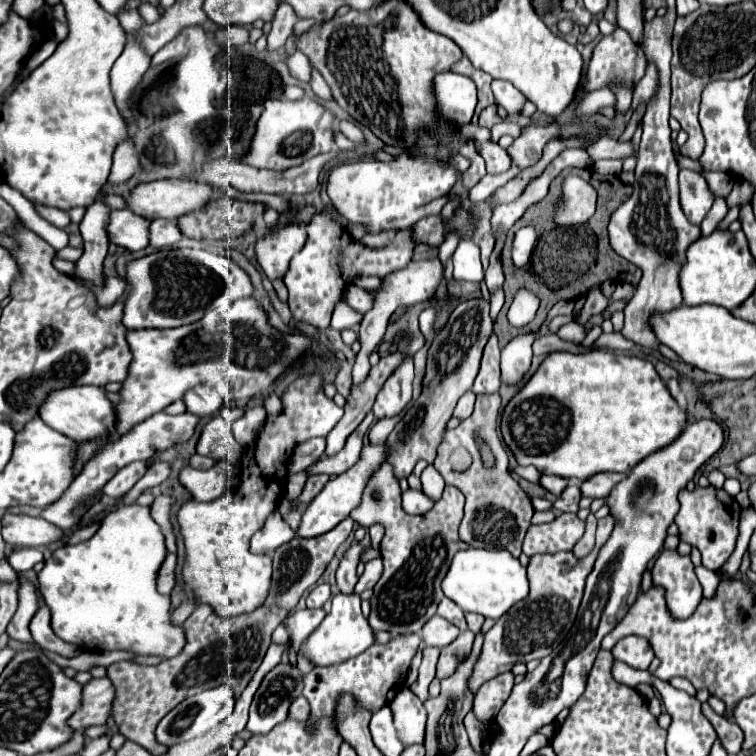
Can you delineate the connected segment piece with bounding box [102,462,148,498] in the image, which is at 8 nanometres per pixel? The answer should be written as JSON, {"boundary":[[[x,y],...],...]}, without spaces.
{"boundary":[[[132,462],[128,466],[120,468],[114,474],[114,478],[110,478],[106,482],[106,486],[102,488],[102,492],[108,494],[108,496],[114,496],[114,498],[124,496],[146,474],[146,468],[148,468],[148,462]]]}

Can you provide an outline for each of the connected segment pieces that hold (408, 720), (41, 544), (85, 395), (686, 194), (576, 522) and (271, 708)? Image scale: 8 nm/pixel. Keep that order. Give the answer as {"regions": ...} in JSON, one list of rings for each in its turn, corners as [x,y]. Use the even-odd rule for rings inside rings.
{"regions":[[[[410,688],[400,690],[396,698],[388,704],[394,716],[394,728],[402,744],[422,744],[426,728],[426,710],[422,702],[410,692]]],[[[2,516],[4,542],[14,548],[46,548],[64,538],[64,530],[32,516]]],[[[68,386],[64,390],[52,390],[52,394],[44,398],[44,406],[40,406],[38,418],[50,428],[58,430],[60,434],[76,442],[106,436],[116,422],[112,402],[106,398],[104,390],[98,386]]],[[[680,170],[680,202],[688,220],[700,224],[714,202],[714,194],[702,174]]],[[[560,514],[550,524],[530,526],[524,538],[522,552],[532,554],[556,554],[568,552],[584,536],[584,520],[576,514]]],[[[282,662],[270,670],[250,706],[246,728],[252,734],[266,734],[288,716],[290,702],[302,694],[302,674],[296,666]]]]}

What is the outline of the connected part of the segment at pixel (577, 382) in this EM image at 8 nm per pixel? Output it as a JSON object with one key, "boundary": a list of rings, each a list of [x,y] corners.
{"boundary":[[[592,350],[592,352],[586,352],[586,354],[570,354],[570,352],[548,354],[542,360],[542,364],[538,366],[538,370],[530,376],[530,380],[504,406],[500,430],[502,430],[502,438],[504,438],[506,446],[514,454],[518,466],[536,466],[542,474],[554,474],[554,476],[560,476],[560,478],[578,478],[580,482],[584,482],[590,476],[600,474],[600,472],[630,472],[642,458],[646,458],[648,454],[652,454],[652,452],[668,446],[670,442],[674,442],[678,438],[678,434],[682,432],[684,422],[686,422],[686,410],[682,406],[678,406],[678,402],[670,396],[670,392],[666,390],[666,384],[660,380],[658,372],[654,370],[654,366],[648,360],[642,360],[642,358],[636,358],[636,356],[612,354],[610,350]]]}

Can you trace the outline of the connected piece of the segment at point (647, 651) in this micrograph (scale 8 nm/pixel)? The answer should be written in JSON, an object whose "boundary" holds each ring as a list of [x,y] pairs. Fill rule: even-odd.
{"boundary":[[[628,636],[622,638],[614,648],[612,648],[614,658],[626,662],[628,666],[636,668],[636,670],[648,670],[650,662],[654,660],[654,652],[648,644],[648,640],[640,638],[640,636]]]}

